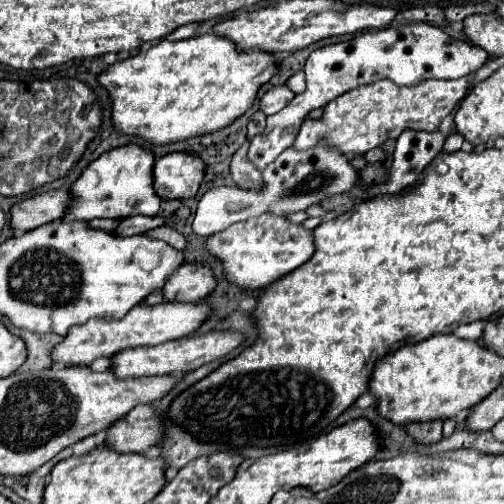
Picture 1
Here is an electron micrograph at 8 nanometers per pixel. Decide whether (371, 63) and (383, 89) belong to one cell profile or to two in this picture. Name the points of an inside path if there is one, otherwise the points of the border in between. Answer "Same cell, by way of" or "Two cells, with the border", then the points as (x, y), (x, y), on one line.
Two cells, with the border (329, 102), (350, 90), (355, 90), (363, 85), (373, 84), (378, 80), (391, 80), (397, 85), (409, 86), (420, 84), (424, 80), (437, 79)

